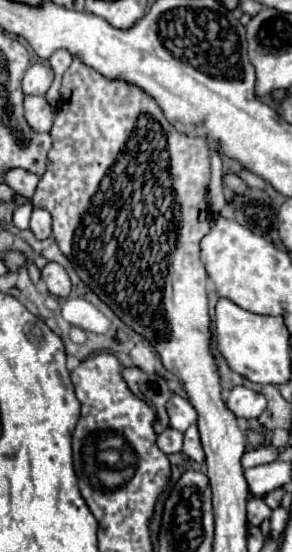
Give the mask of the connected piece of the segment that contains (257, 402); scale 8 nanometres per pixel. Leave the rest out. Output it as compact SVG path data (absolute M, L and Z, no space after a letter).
M237 386L229 392L225 406L237 416L237 418L259 418L261 412L267 408L267 400L263 394L253 392L249 388Z

